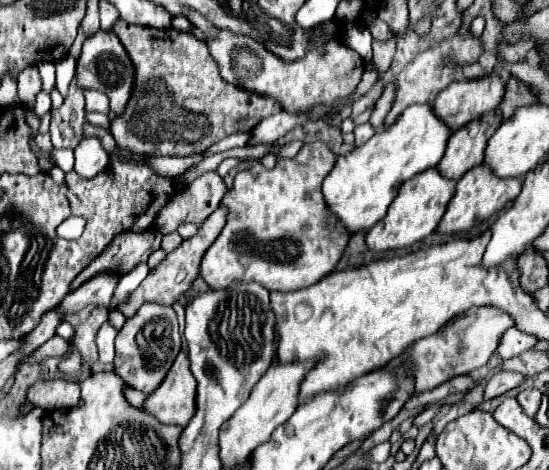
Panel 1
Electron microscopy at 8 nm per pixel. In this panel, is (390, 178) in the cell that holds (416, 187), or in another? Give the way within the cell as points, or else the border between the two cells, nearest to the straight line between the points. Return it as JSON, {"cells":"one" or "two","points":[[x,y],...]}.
{"cells":"two","points":[[383,218],[387,215],[391,202],[397,197],[400,187],[406,181],[416,177],[416,175],[425,173],[425,170],[429,168],[435,167]]}

